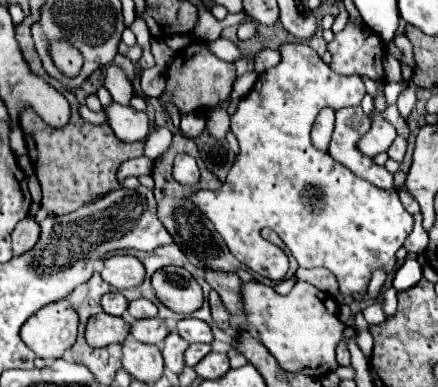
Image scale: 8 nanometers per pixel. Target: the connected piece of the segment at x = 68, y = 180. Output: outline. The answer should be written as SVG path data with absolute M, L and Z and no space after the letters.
M64 88L62 94L70 102L72 114L70 122L64 128L52 128L38 120L30 108L22 112L22 132L28 148L28 158L34 164L36 176L42 186L42 206L50 210L50 214L66 214L78 210L82 204L88 204L92 198L106 194L108 190L118 188L116 172L124 160L138 158L144 152L144 142L126 144L118 140L108 124L94 126L90 122L84 122L78 116L78 100L74 94Z

